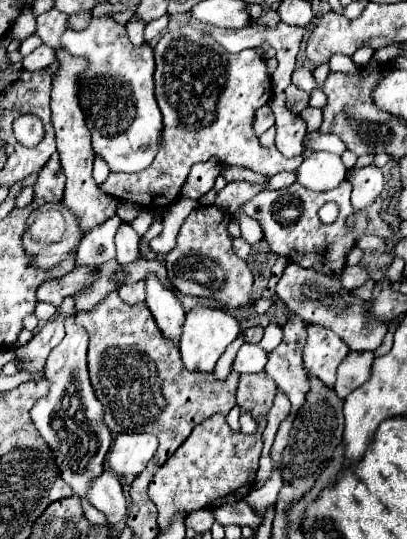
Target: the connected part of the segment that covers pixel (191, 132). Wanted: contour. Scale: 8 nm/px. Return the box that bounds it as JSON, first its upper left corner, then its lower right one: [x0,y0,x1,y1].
[101,25,301,209]

